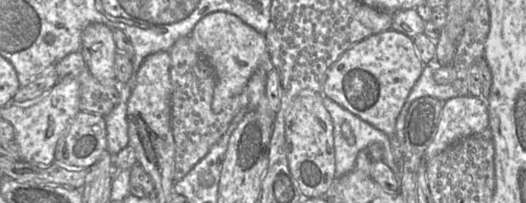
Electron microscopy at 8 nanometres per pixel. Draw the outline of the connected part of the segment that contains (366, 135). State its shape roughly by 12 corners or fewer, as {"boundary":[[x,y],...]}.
{"boundary":[[328,97],[336,178],[353,170],[359,151],[377,142],[401,180],[384,132]]}

